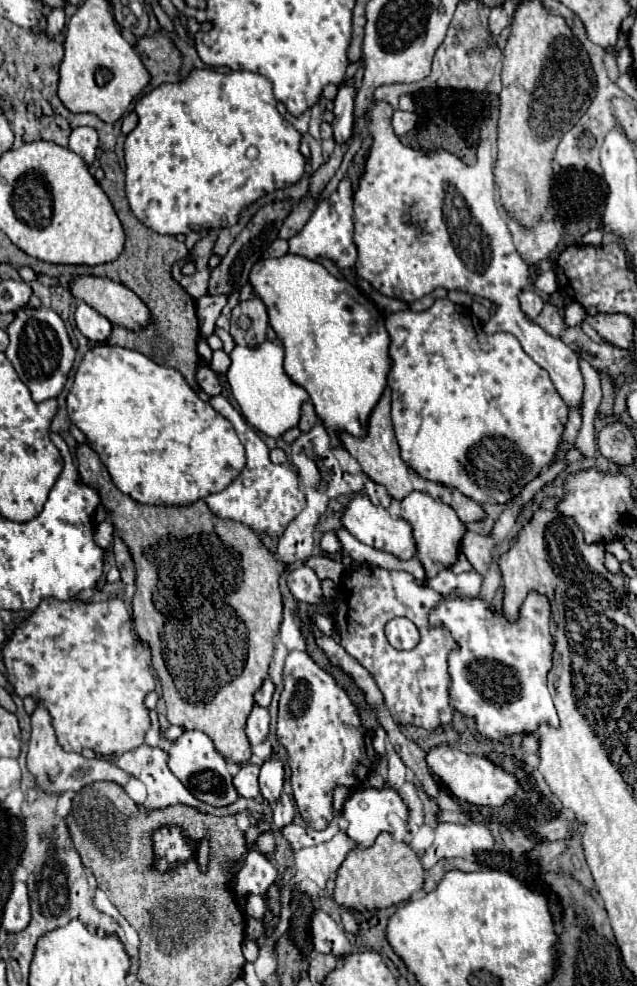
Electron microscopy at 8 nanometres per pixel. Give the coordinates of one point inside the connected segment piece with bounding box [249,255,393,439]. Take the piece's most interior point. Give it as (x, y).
(336, 346)

